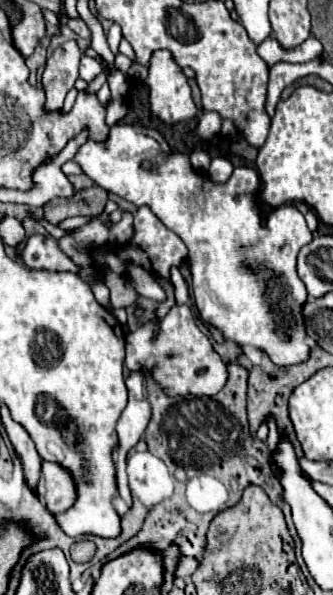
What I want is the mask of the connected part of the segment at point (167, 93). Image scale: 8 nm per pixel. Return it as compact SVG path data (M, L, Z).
M155 51L149 61L149 103L155 117L165 123L179 123L199 115L191 87L169 51Z

